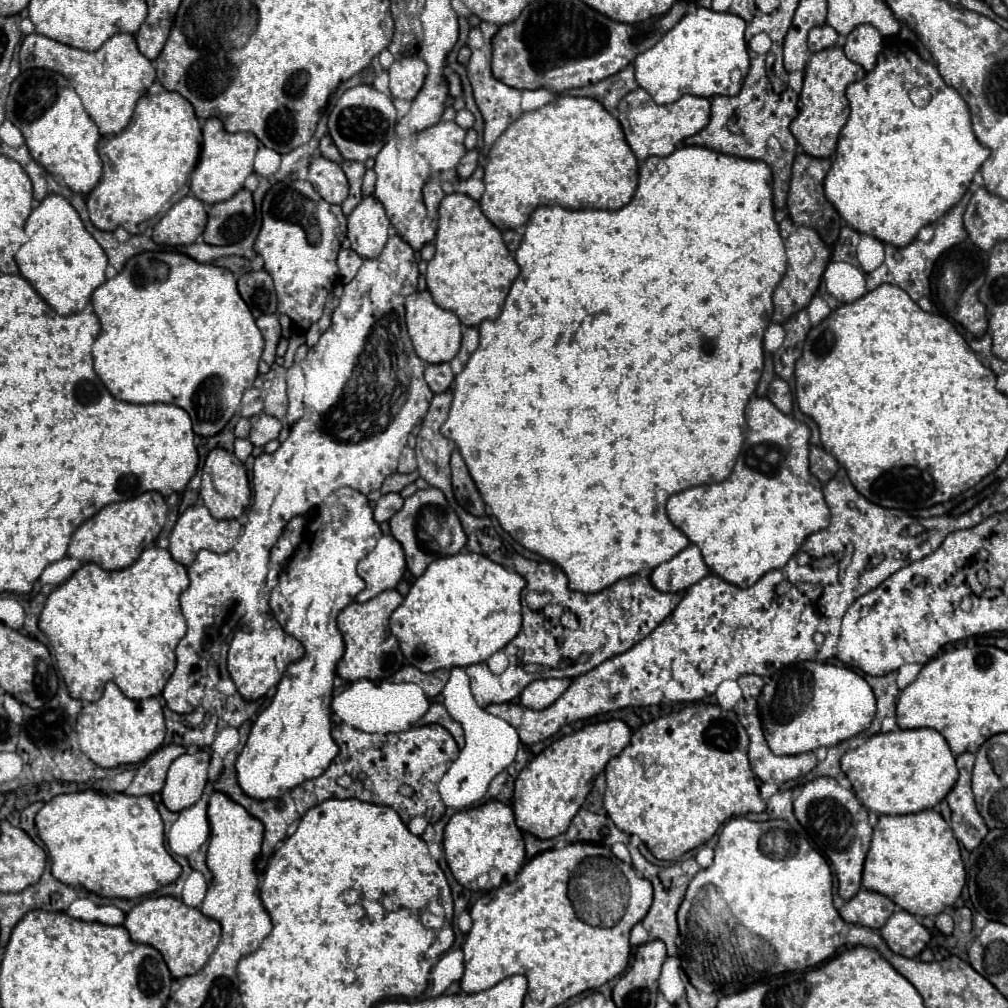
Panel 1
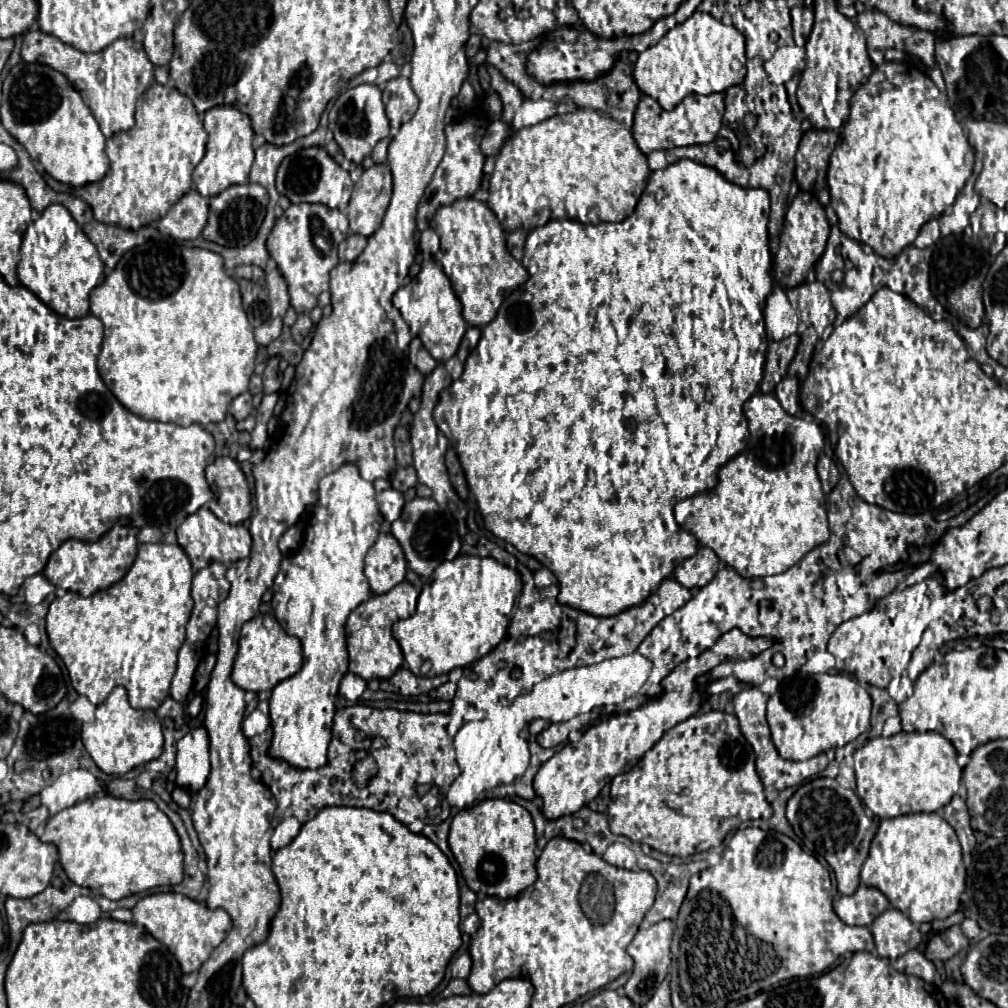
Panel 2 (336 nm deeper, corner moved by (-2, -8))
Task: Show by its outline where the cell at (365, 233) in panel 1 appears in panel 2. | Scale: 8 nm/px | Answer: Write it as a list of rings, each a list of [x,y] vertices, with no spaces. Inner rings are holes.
[[[374,165],[362,173],[354,185],[354,193],[348,205],[350,231],[362,237],[370,237],[378,231],[380,219],[388,209],[392,195],[392,175],[388,165]]]

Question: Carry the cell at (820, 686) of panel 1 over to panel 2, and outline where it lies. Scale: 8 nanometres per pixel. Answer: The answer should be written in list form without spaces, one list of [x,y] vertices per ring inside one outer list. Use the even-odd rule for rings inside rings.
[[[824,673],[804,679],[792,675],[780,683],[778,691],[768,701],[768,725],[782,759],[806,761],[828,749],[844,747],[860,733],[868,731],[870,711],[872,699],[868,691],[848,675]]]

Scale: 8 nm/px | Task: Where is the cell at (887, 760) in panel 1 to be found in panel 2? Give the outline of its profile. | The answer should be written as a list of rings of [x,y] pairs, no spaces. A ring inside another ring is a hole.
[[[900,731],[888,739],[876,737],[854,753],[854,771],[856,771],[856,783],[858,783],[856,795],[880,819],[898,817],[906,813],[934,813],[942,809],[958,793],[960,777],[962,777],[962,769],[956,763],[956,751],[952,743],[936,731],[928,731],[928,733]]]

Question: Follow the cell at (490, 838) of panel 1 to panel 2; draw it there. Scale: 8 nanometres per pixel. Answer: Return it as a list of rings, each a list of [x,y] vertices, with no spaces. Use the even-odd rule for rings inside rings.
[[[484,799],[460,811],[450,825],[448,845],[466,885],[480,897],[516,897],[536,881],[536,837],[530,813],[506,799]]]

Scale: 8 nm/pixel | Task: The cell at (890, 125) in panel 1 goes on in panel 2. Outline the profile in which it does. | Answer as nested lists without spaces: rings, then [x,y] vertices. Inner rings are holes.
[[[884,61],[874,67],[868,81],[850,99],[850,119],[840,129],[840,139],[828,167],[830,207],[836,211],[838,227],[844,235],[892,259],[914,243],[924,223],[938,219],[956,201],[956,195],[972,175],[972,167],[974,151],[946,95],[920,69],[908,63]]]

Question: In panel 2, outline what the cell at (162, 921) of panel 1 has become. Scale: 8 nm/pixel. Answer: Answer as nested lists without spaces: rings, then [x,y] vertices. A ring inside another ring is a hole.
[[[154,893],[142,897],[132,909],[132,923],[142,925],[156,941],[164,943],[172,955],[176,955],[176,961],[184,973],[198,971],[232,927],[230,915],[224,909],[212,911],[180,893]]]

